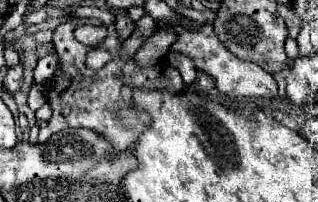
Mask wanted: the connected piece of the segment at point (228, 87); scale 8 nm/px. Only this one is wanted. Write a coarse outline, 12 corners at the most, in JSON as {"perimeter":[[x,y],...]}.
{"perimeter":[[212,25],[172,27],[172,49],[210,75],[220,93],[274,97],[274,77],[242,61]]}

